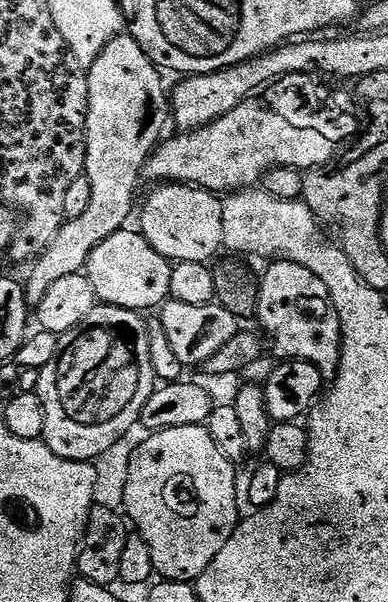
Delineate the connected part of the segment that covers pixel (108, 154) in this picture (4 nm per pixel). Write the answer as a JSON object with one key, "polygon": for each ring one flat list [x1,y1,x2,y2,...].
{"polygon":[[130,35,114,38,98,55,98,59,87,70,88,78,88,118,86,119,86,159,83,176,90,179,90,207,78,219,67,219,53,237,53,242,46,247,43,254,31,262,32,270,28,273,28,281,24,285,24,293,28,296,29,306,42,303,42,295,63,279,65,275,84,273,88,260,98,247,98,243,110,239,120,229,129,224,128,216,132,213,132,200,136,197,136,188,142,185,144,165,153,149,165,136,164,124,170,121,170,97,164,93,164,81,161,70,148,58,146,51]]}

